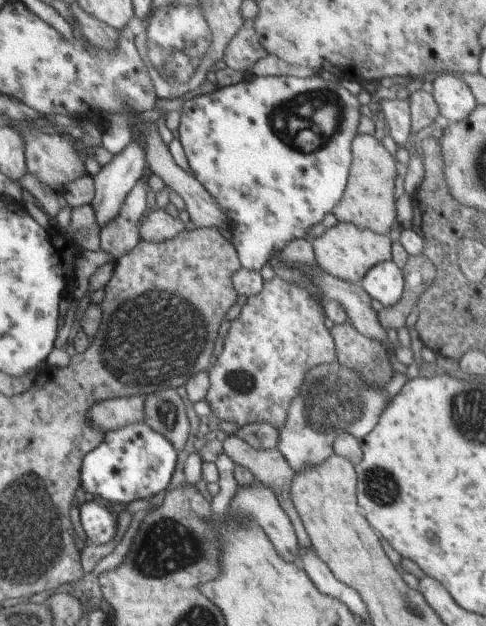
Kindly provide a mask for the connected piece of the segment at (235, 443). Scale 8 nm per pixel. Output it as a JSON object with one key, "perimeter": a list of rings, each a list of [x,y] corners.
{"perimeter":[[[237,435],[227,436],[223,440],[223,449],[235,464],[242,466],[242,468],[246,468],[246,470],[250,470],[257,480],[260,480],[262,484],[266,484],[268,488],[272,488],[272,492],[276,494],[280,506],[282,506],[284,512],[286,512],[288,518],[290,518],[291,523],[293,524],[294,530],[297,534],[299,548],[310,548],[312,543],[310,542],[310,538],[308,538],[308,533],[304,528],[304,523],[302,522],[290,496],[290,486],[292,486],[295,472],[292,470],[292,467],[288,464],[288,461],[284,456],[282,456],[280,450],[277,448],[256,450],[256,448],[252,448],[250,444],[246,444],[246,442]]]}

